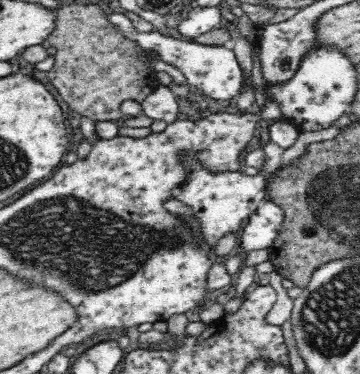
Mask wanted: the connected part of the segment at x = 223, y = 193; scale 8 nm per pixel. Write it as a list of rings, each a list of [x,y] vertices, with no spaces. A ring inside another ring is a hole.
[[[198,164],[193,167],[191,180],[177,193],[177,199],[193,208],[195,217],[201,223],[202,237],[208,246],[216,244],[227,232],[236,232],[242,221],[248,219],[264,202],[264,178],[261,174],[246,175],[243,173],[222,173],[211,175]]]

